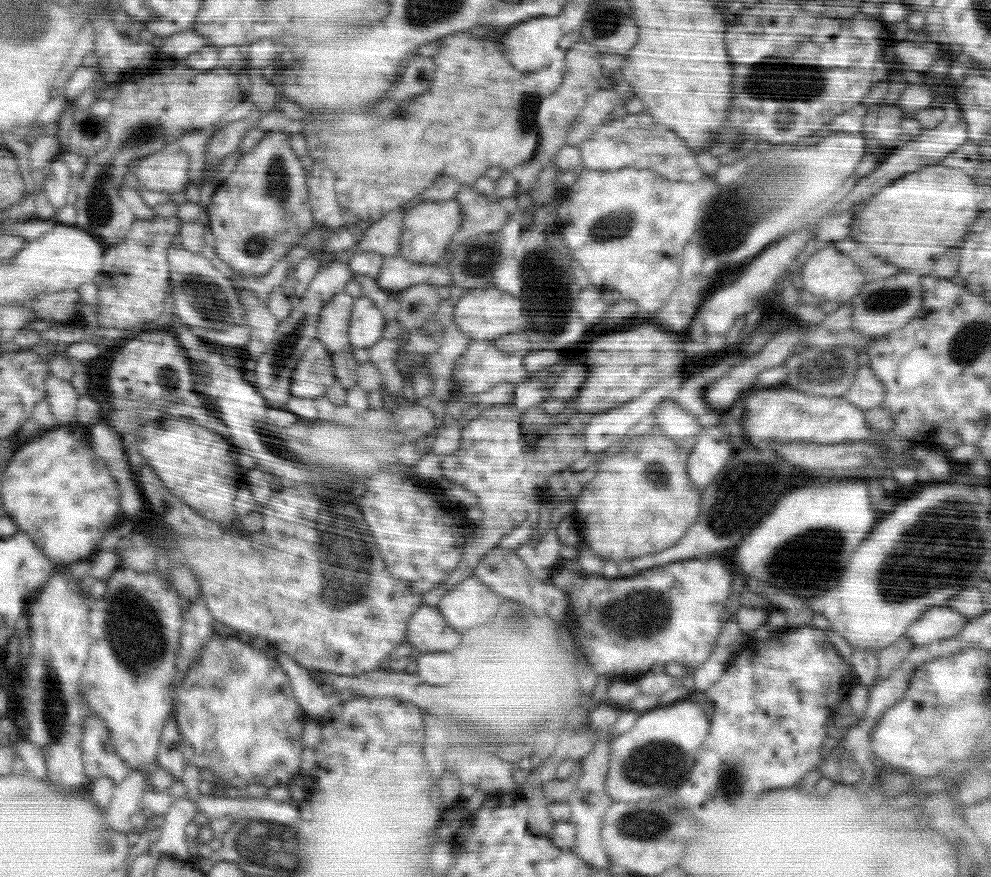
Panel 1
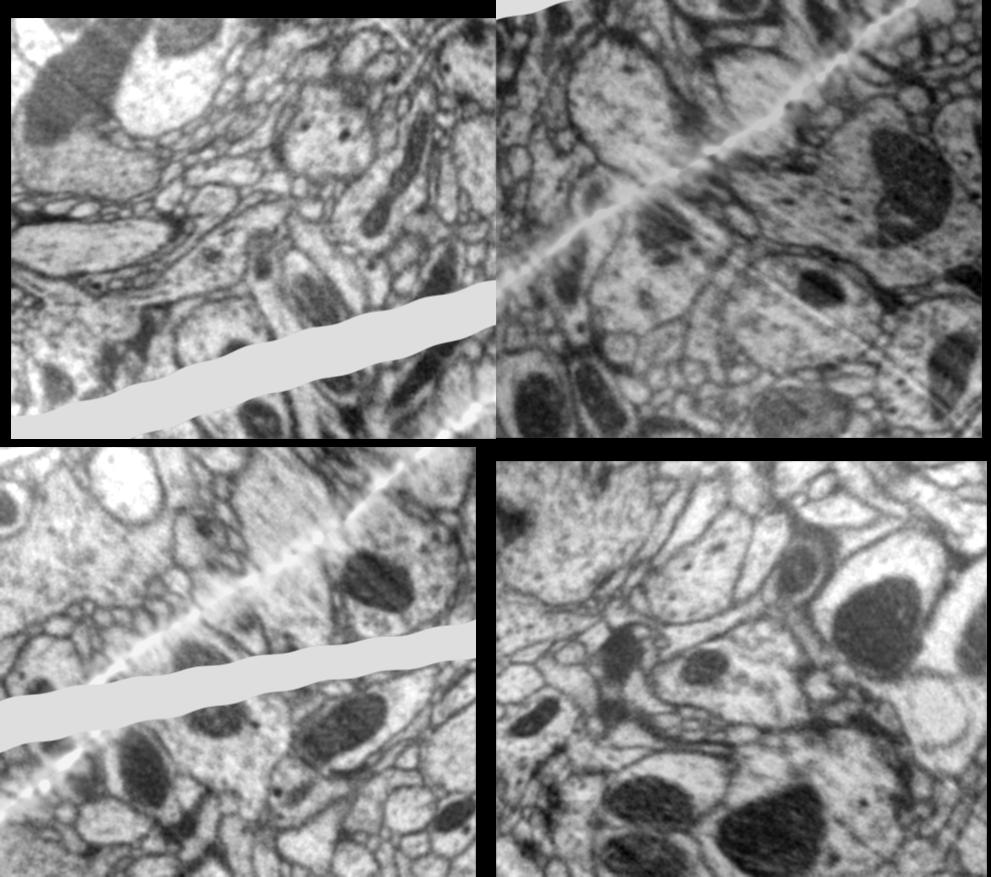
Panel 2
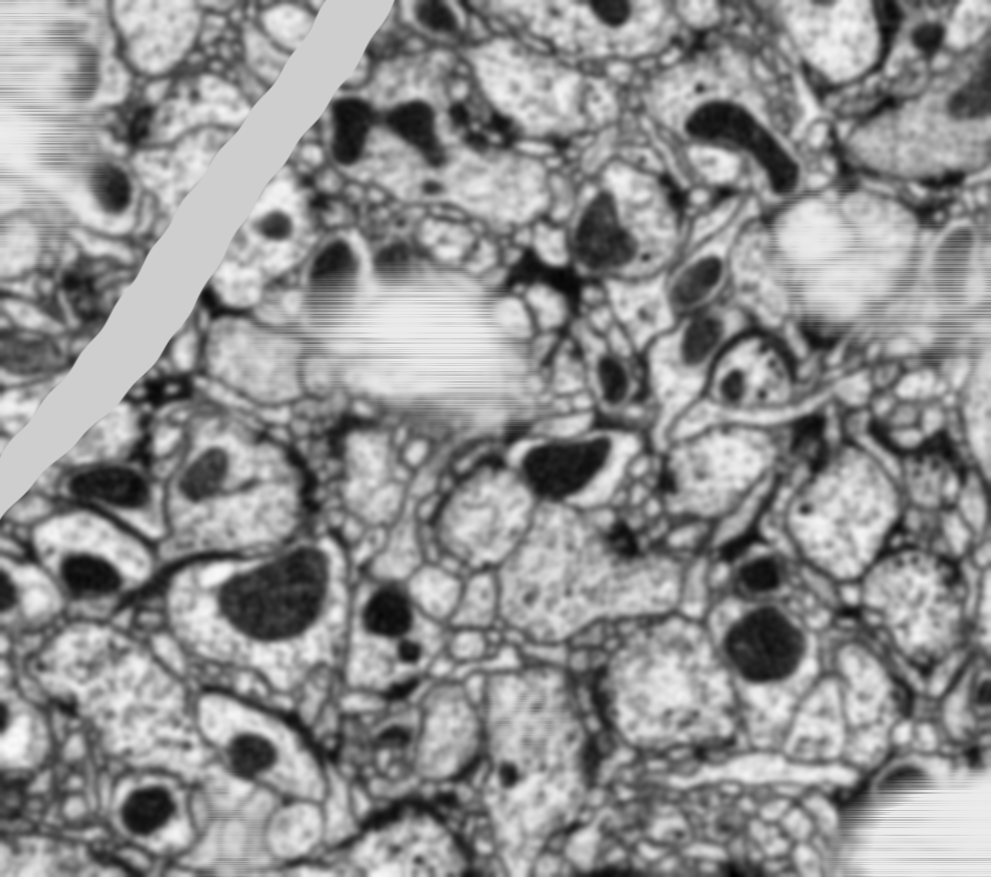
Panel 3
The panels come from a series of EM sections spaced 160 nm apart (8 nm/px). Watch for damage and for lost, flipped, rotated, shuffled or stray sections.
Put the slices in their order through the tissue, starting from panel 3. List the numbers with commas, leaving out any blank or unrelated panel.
3, 1, 2

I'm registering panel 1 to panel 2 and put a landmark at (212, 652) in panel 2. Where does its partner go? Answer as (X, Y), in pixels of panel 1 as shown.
(631, 190)

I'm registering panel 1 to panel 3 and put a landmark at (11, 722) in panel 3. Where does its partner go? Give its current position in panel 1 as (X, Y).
(896, 721)

